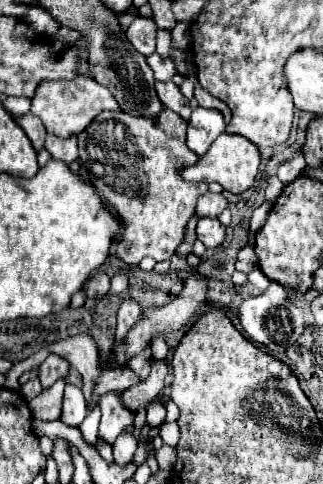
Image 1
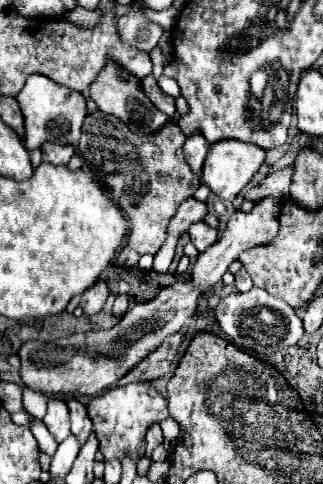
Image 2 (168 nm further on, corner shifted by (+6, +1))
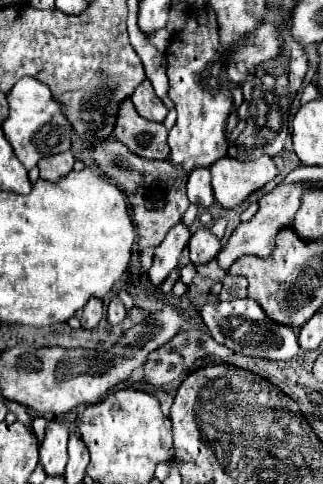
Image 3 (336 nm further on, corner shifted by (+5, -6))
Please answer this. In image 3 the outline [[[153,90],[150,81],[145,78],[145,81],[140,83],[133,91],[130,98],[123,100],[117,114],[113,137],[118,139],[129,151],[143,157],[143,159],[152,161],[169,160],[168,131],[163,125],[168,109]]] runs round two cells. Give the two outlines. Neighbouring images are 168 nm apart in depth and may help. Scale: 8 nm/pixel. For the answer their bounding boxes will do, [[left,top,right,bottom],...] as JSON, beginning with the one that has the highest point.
[[130,78,168,123],[113,98,169,160]]

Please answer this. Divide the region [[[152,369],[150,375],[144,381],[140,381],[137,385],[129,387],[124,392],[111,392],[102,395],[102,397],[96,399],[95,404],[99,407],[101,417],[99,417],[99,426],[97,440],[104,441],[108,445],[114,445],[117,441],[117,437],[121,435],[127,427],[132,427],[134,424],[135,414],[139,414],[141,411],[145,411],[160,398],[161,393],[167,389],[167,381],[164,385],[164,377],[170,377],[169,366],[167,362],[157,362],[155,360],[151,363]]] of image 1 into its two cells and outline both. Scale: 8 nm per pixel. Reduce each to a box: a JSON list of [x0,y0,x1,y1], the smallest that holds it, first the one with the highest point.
[[120,360,170,415],[95,392,135,446]]

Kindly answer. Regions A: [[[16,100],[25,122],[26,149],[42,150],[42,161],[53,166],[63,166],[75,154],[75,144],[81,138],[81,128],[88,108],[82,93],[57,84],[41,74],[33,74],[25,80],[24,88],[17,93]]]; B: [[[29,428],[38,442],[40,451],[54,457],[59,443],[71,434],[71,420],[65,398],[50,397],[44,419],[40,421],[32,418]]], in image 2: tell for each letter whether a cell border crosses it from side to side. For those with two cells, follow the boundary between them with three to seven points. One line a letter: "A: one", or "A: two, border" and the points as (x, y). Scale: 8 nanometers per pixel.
A: two, border (74, 145), (48, 141), (38, 148)
B: two, border (42, 421), (49, 432), (58, 443)

